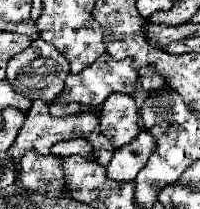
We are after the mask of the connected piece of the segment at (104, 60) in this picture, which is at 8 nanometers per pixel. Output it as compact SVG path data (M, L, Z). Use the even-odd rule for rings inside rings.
M107 53L100 56L90 67L86 67L82 73L78 75L70 75L66 77L66 85L62 91L62 97L58 97L58 101L54 103L78 103L82 107L94 107L98 109L106 97L114 91L118 93L128 93L132 95L136 89L136 81L138 81L138 71L132 67L130 57L123 60L115 60Z

